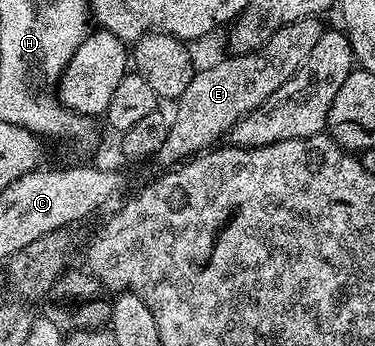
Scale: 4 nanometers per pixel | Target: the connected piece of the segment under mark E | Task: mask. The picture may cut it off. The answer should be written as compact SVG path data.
M318 17L292 21L292 25L284 25L284 29L276 29L276 33L272 33L272 37L268 37L268 41L264 41L264 45L260 45L255 51L249 51L243 55L234 53L229 56L231 59L222 59L219 63L204 68L203 71L202 68L195 70L192 81L188 81L188 89L184 89L184 93L176 101L175 107L178 108L174 111L174 119L172 115L172 122L166 128L164 145L160 145L156 156L157 162L170 163L166 165L177 164L179 161L201 155L220 141L217 139L222 138L223 140L229 136L236 121L252 113L256 105L268 101L268 97L272 97L272 93L276 93L276 89L280 89L284 81L291 79L296 69L304 65L304 61L308 61L308 53L312 53L316 41L320 41L322 36L324 30L322 21Z

